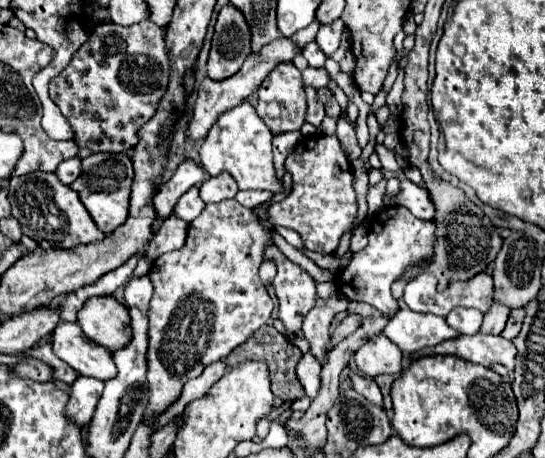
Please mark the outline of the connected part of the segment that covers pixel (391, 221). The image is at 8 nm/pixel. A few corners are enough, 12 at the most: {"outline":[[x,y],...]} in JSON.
{"outline":[[382,208],[368,246],[336,276],[348,302],[392,318],[390,292],[434,258],[434,222]]}

